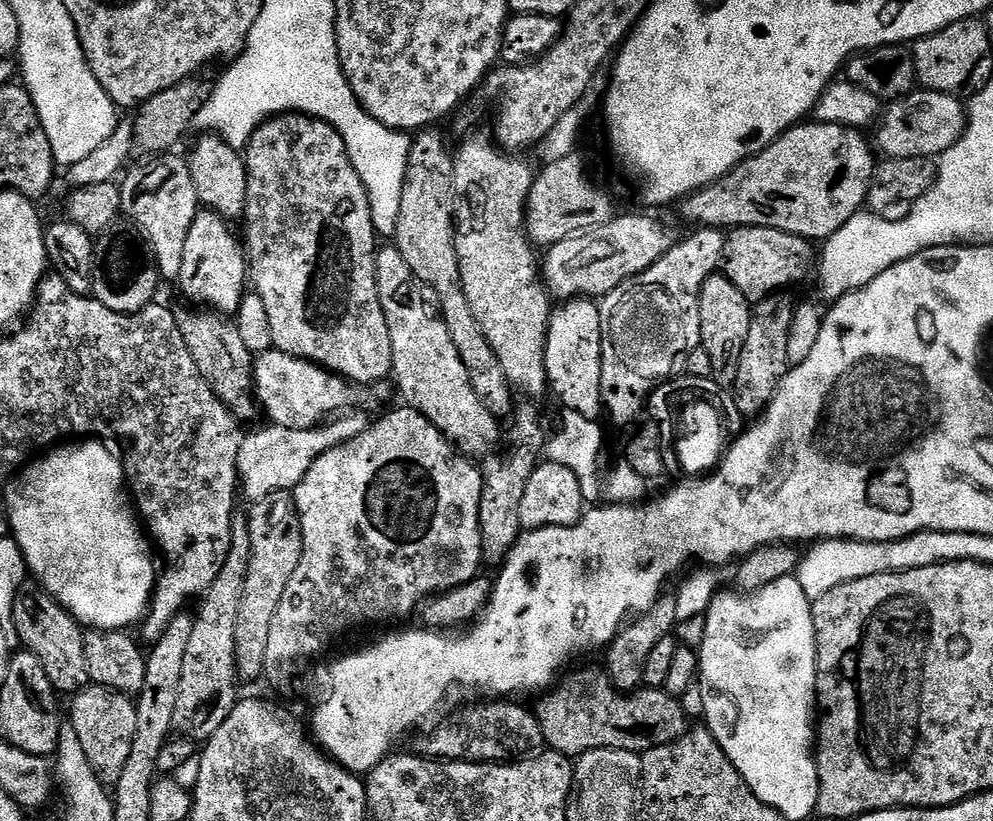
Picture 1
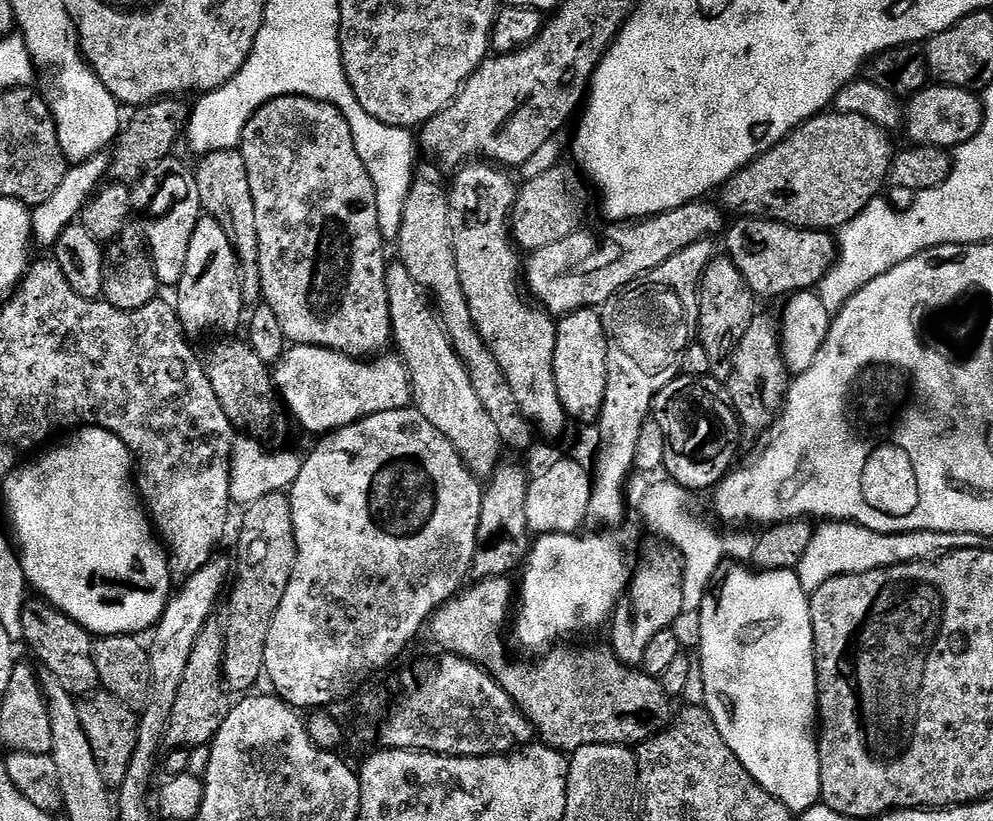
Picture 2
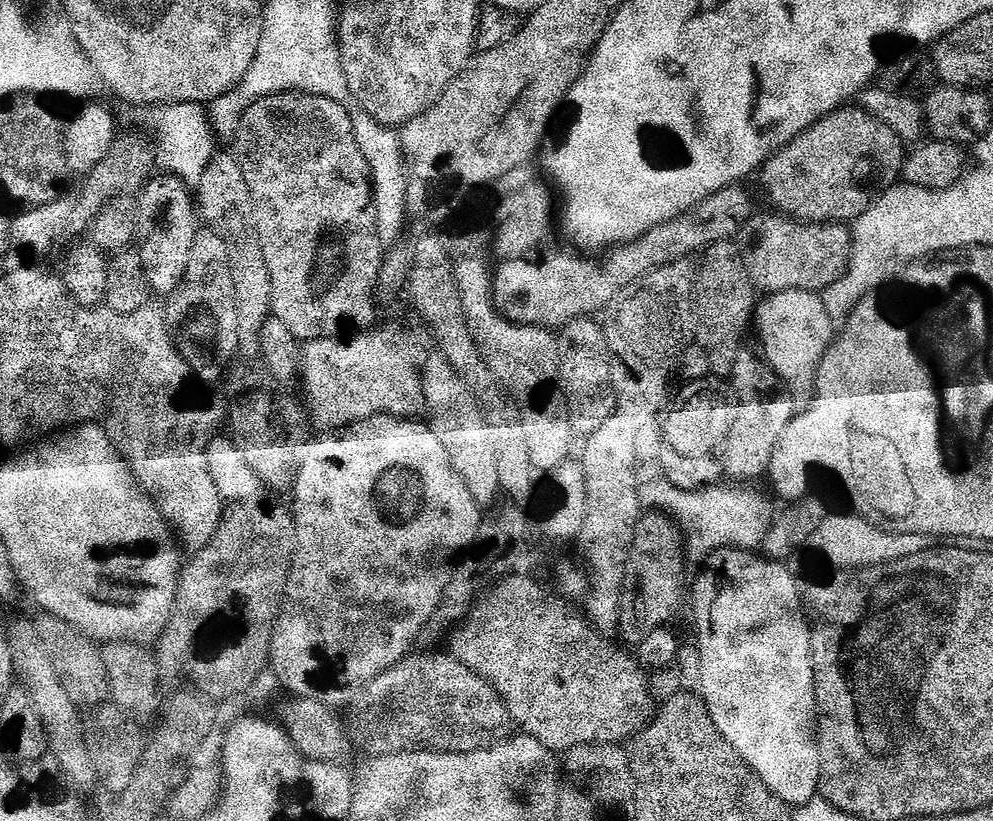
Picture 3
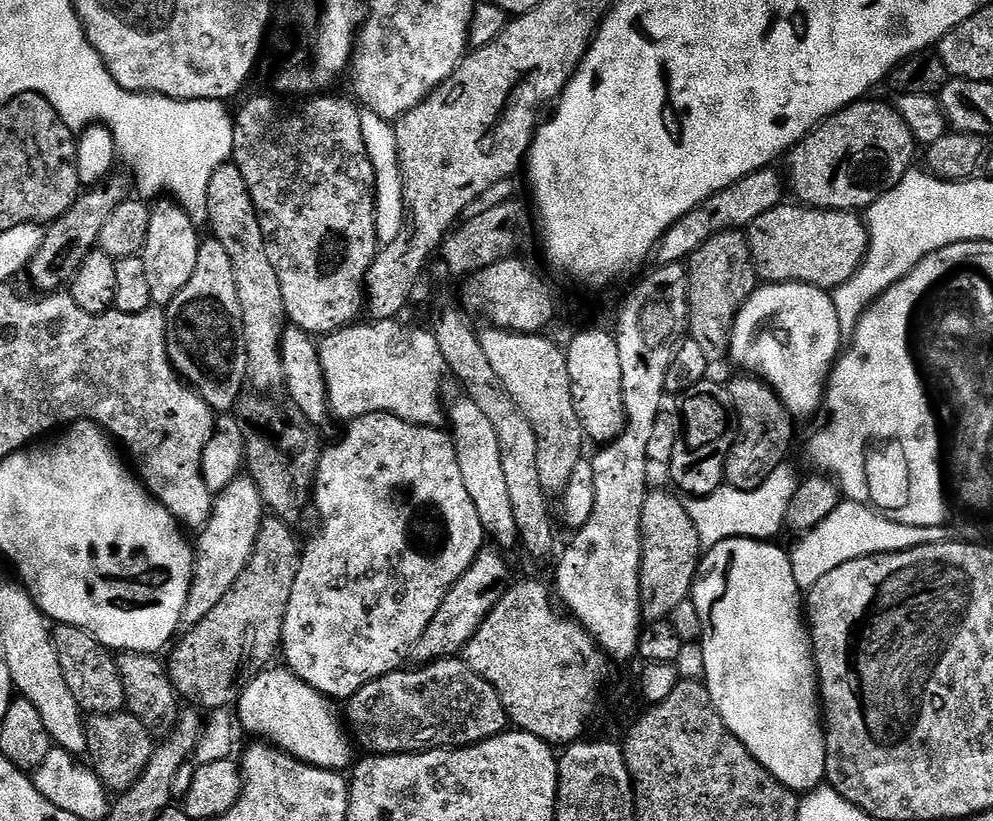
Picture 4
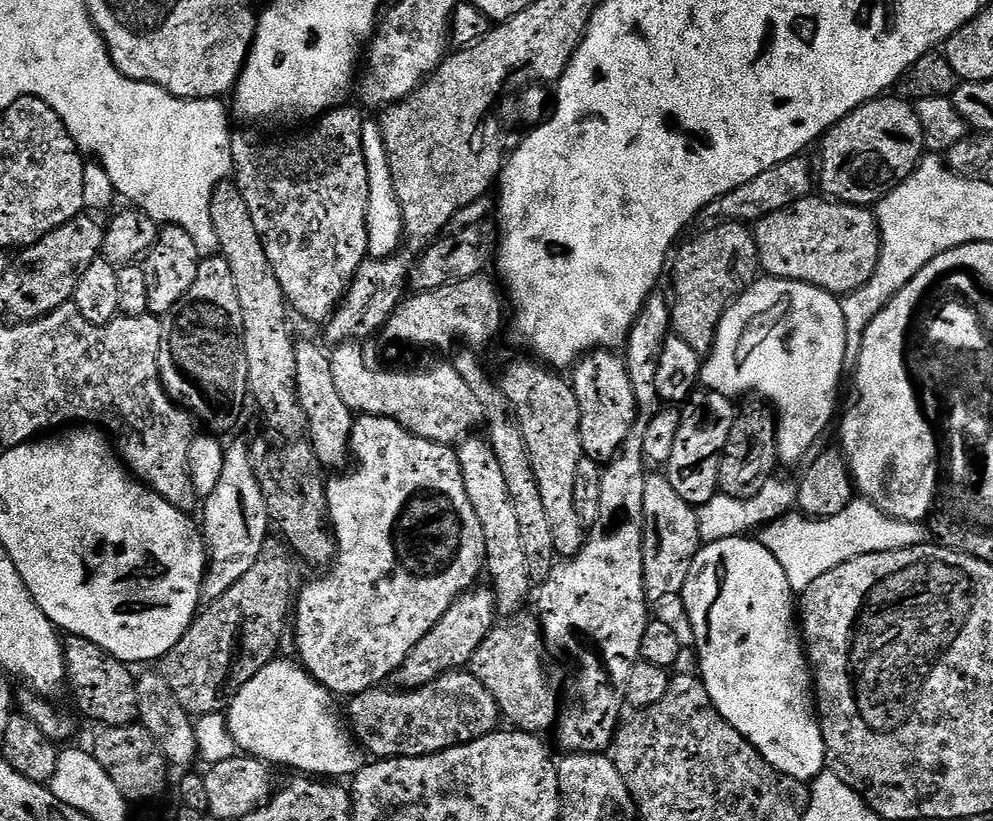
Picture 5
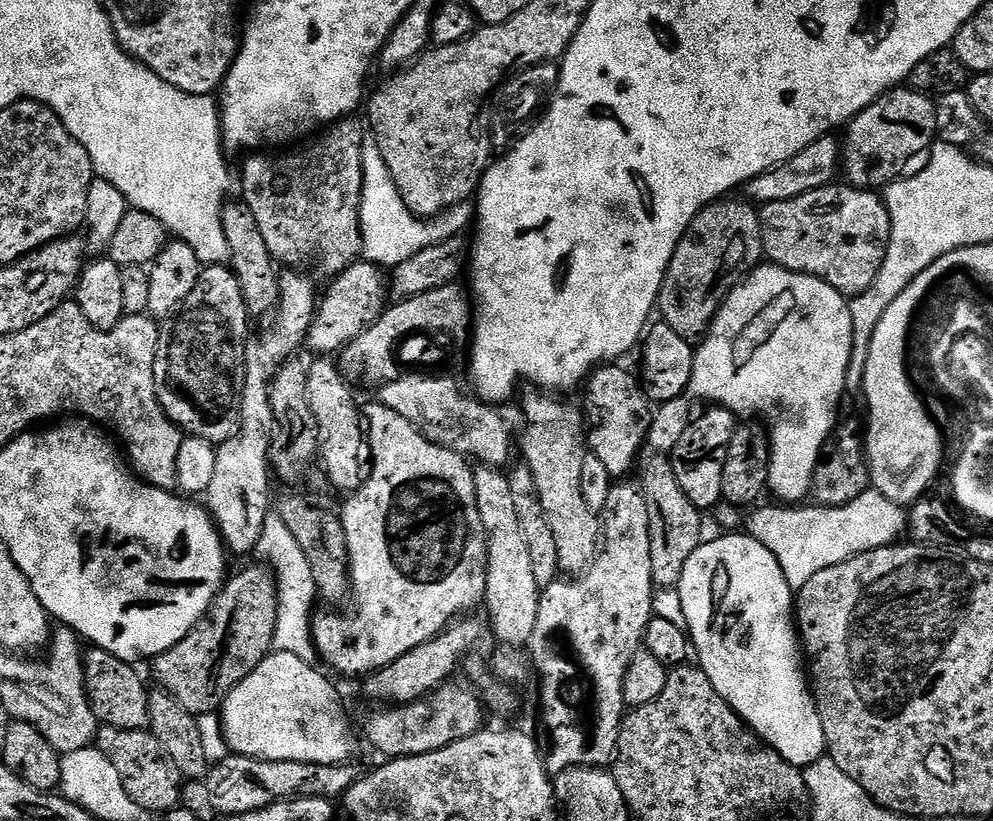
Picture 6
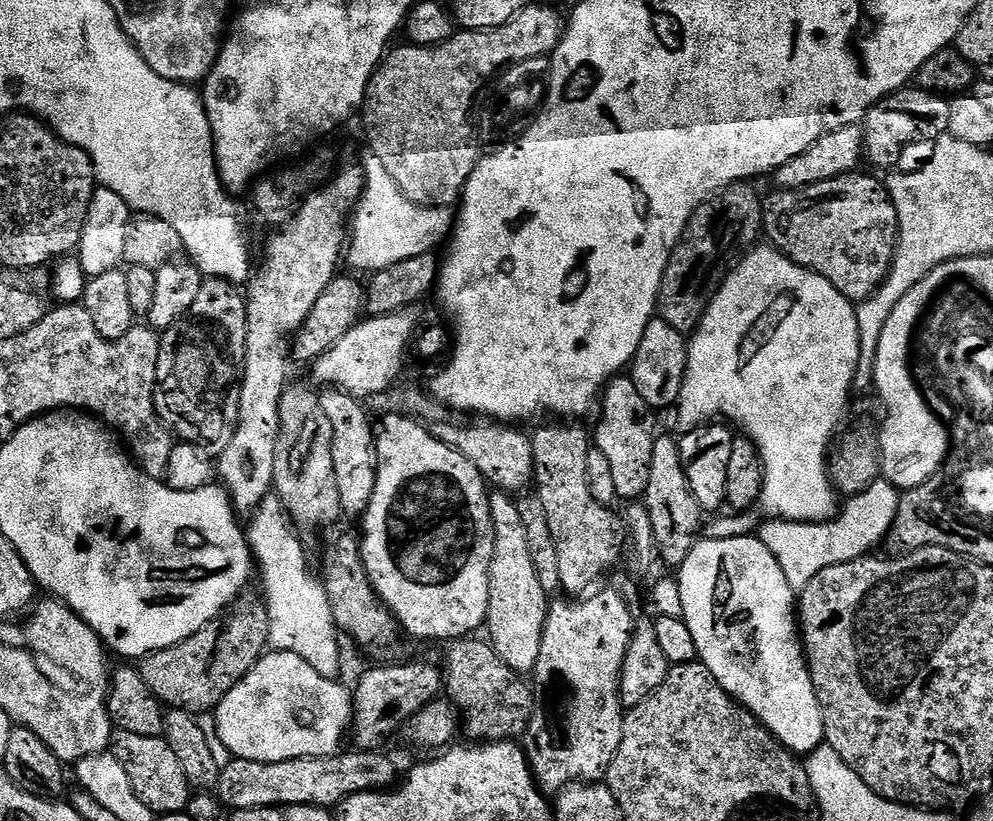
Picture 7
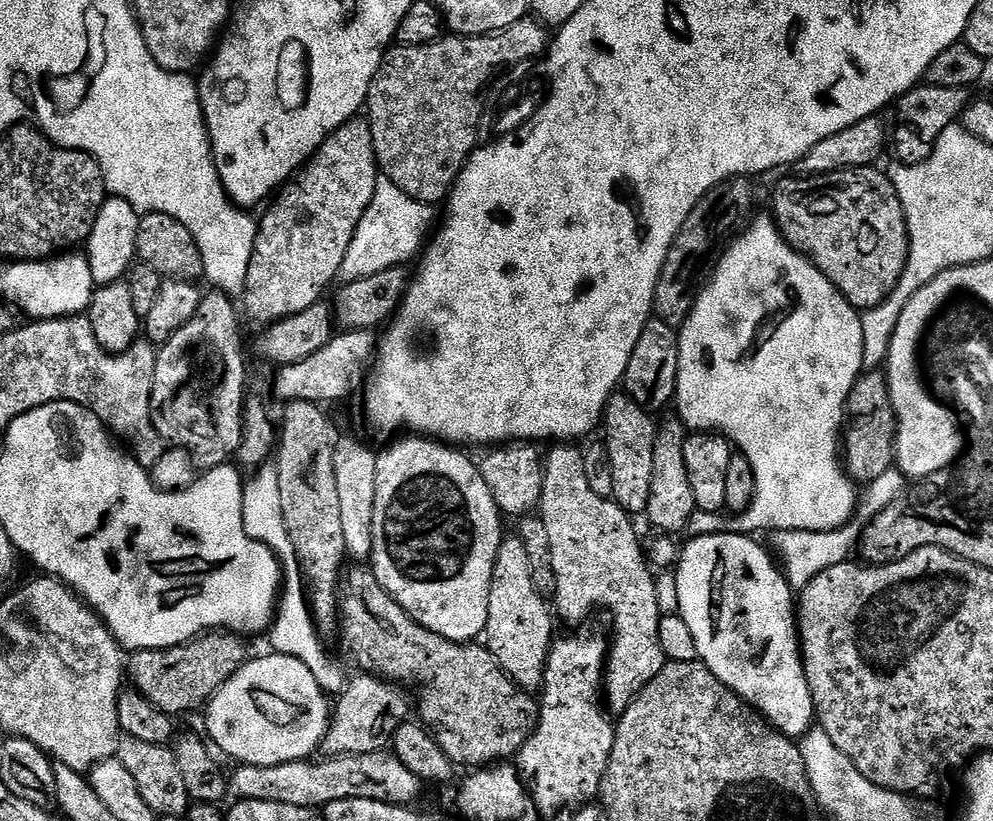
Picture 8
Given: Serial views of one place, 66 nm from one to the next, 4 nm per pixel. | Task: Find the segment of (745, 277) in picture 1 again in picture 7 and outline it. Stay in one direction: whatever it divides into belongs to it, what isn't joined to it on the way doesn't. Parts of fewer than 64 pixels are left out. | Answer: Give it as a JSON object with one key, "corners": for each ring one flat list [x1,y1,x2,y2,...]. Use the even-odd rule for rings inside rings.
{"corners":[[857,170,848,173,847,176,830,178,830,182,806,186,802,190,776,190,773,191,773,196,765,195,762,200,763,235,766,240,768,236,767,243,798,266,826,278,847,300,853,302,873,296,879,290,882,281,887,280,900,235,898,214,894,210,894,202,890,198,885,181,863,176,862,173,863,171]]}

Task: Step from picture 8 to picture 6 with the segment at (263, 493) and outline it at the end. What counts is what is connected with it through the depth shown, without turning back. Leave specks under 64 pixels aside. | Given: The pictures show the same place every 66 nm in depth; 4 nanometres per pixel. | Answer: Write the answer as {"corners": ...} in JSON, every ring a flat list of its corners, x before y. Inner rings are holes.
{"corners":[[270,512,263,523,262,534,256,543,255,555,261,557,276,576,278,586,278,620,275,623,273,651,292,653,308,663,317,661,316,648,312,640,311,617,318,602,317,587,310,562,302,551,302,546,294,539,289,527,282,522,279,513]]}

